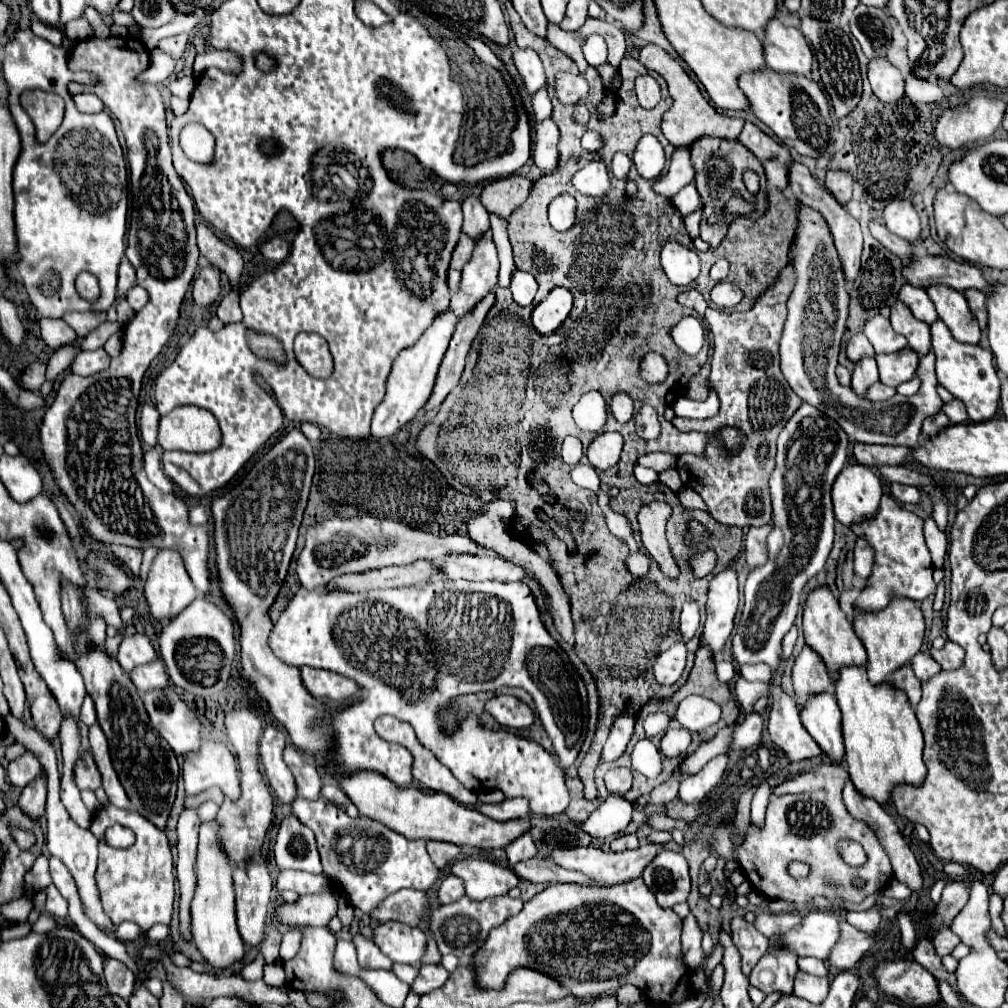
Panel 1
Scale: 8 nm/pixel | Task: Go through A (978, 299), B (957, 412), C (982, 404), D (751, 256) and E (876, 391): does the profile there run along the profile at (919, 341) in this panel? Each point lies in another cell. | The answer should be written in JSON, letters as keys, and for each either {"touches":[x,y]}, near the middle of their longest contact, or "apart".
{"A":"apart","B":"apart","C":{"touches":[930,336]},"D":"apart","E":"apart"}

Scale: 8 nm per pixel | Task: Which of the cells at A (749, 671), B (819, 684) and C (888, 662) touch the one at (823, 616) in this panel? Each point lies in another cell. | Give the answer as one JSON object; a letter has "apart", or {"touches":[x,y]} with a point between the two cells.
{"A":"apart","B":{"touches":[823,663]},"C":{"touches":[861,642]}}

